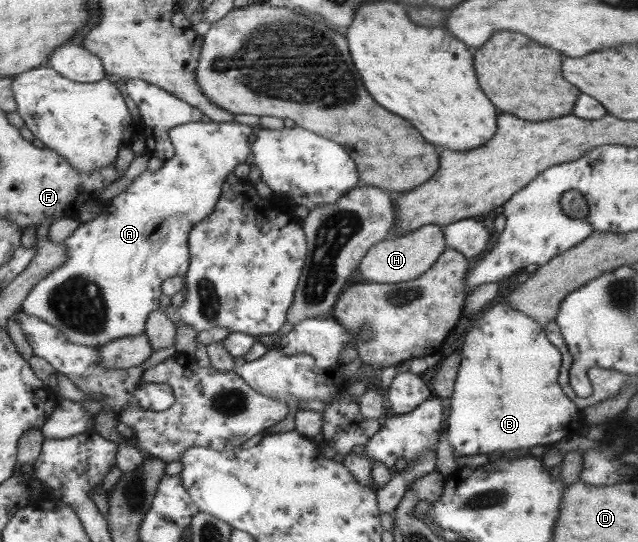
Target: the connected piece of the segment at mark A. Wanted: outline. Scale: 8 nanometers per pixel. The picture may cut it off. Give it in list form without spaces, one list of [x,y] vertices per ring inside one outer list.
[[[203,121],[188,122],[171,128],[169,138],[174,146],[174,155],[164,161],[161,169],[157,171],[149,171],[145,169],[143,173],[139,174],[127,187],[125,191],[117,194],[111,199],[109,208],[103,208],[101,213],[95,219],[83,223],[76,231],[73,232],[65,241],[62,242],[67,251],[67,260],[50,272],[43,280],[40,280],[27,295],[23,301],[22,310],[29,316],[35,316],[39,320],[54,326],[59,333],[63,333],[67,337],[67,341],[73,344],[103,347],[106,343],[118,338],[139,336],[145,333],[146,320],[152,310],[159,309],[159,296],[162,294],[162,284],[166,278],[172,276],[185,276],[188,271],[190,252],[188,251],[188,234],[194,227],[194,224],[201,222],[209,216],[217,201],[219,200],[223,183],[226,181],[227,175],[235,170],[235,166],[245,163],[245,160],[252,152],[251,145],[249,145],[249,136],[257,131],[256,127],[251,127],[237,122],[215,122],[210,121],[204,123]]]

